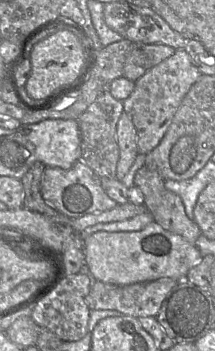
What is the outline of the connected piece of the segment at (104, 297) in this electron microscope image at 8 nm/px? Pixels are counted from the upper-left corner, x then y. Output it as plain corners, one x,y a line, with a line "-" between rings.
161,278
130,285
113,285
93,280
85,302
90,310
116,310
132,317
154,316
181,280

